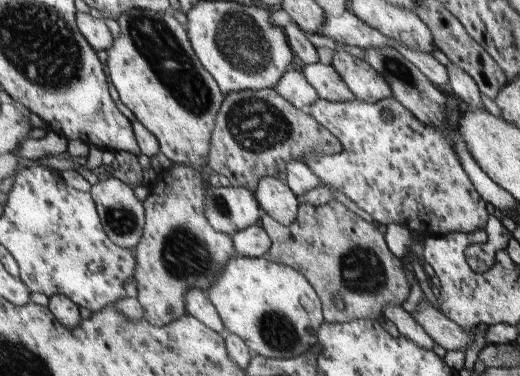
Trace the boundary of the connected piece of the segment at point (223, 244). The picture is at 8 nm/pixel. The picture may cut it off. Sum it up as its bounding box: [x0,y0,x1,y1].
[134,165,239,327]

